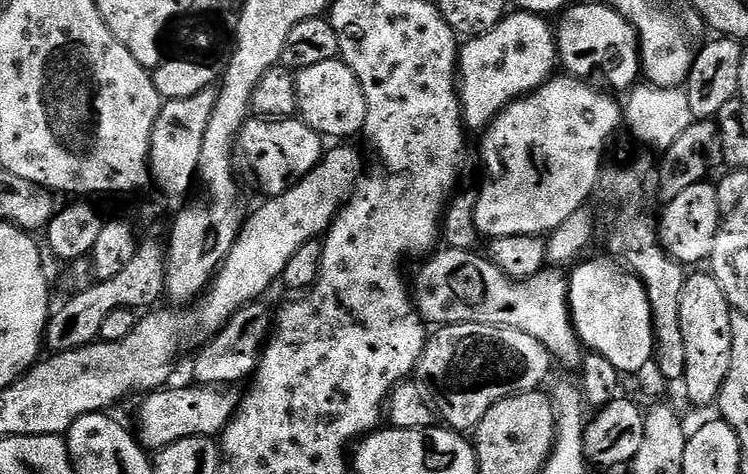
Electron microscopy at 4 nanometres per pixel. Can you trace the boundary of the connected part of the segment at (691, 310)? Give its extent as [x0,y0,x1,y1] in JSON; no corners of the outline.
[682,271,732,404]

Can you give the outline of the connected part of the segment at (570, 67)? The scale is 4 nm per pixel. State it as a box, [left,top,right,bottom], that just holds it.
[555,2,641,89]

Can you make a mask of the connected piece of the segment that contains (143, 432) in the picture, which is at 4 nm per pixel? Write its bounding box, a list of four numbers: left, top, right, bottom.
[134,386,242,452]

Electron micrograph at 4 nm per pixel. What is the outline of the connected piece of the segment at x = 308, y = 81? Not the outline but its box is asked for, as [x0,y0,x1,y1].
[295,58,368,138]

